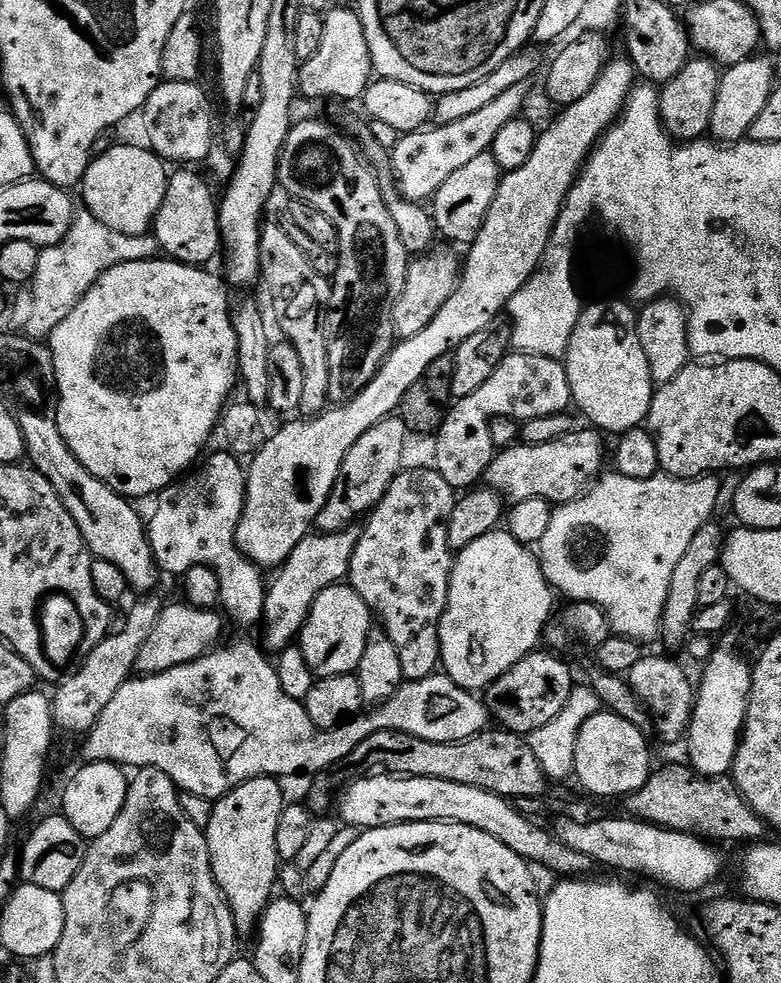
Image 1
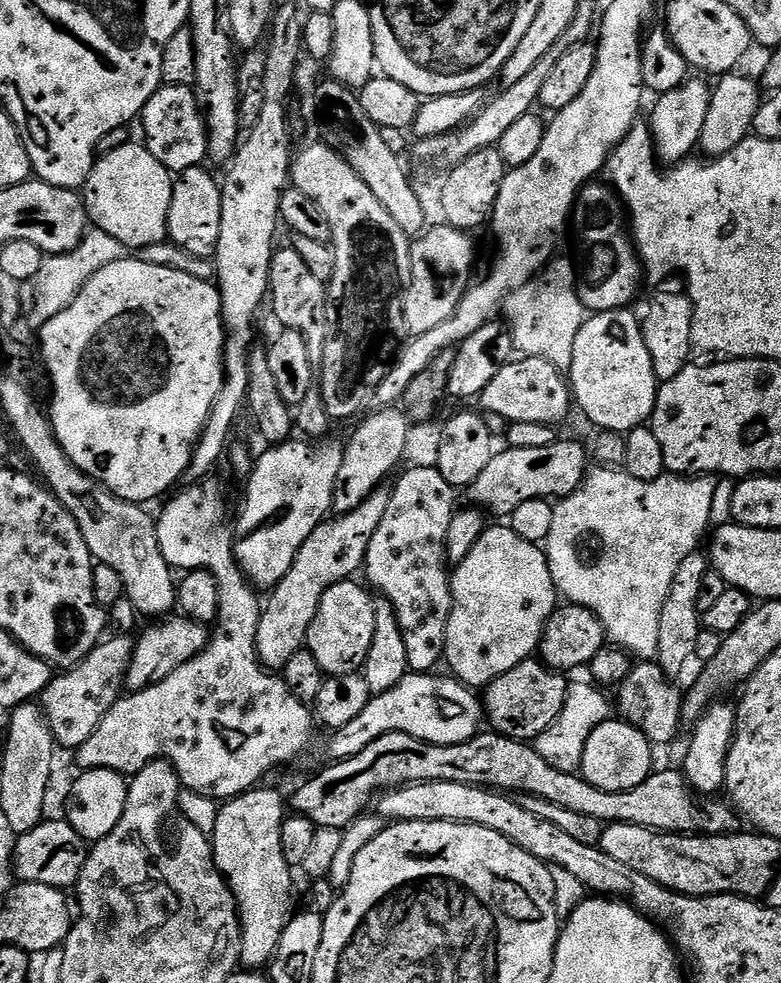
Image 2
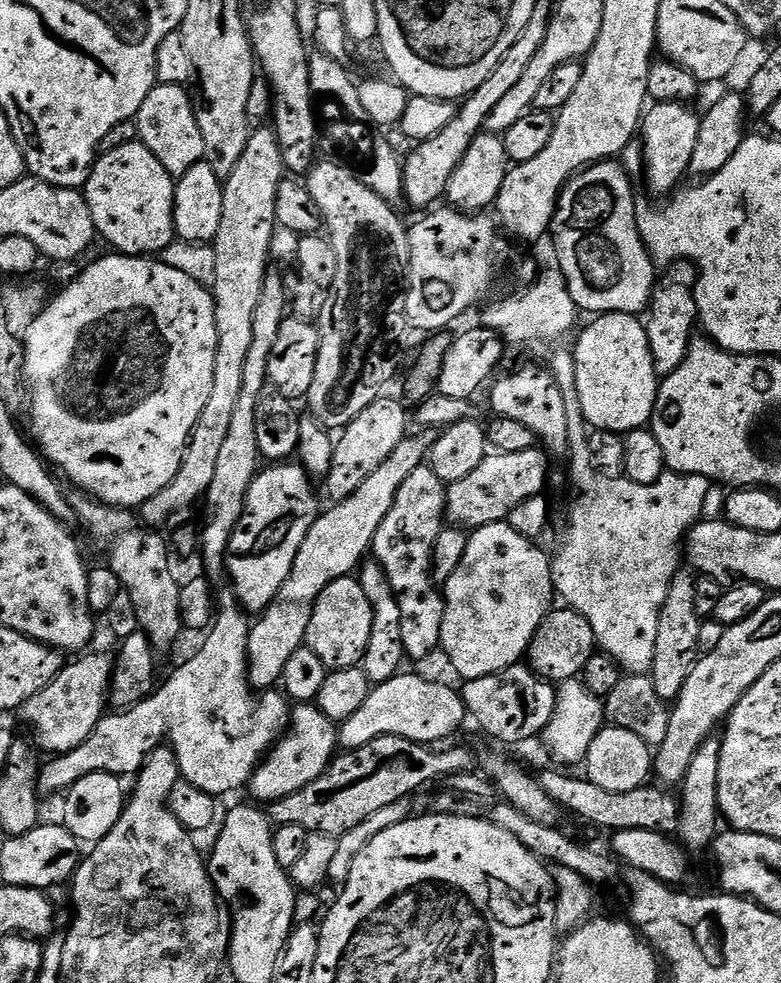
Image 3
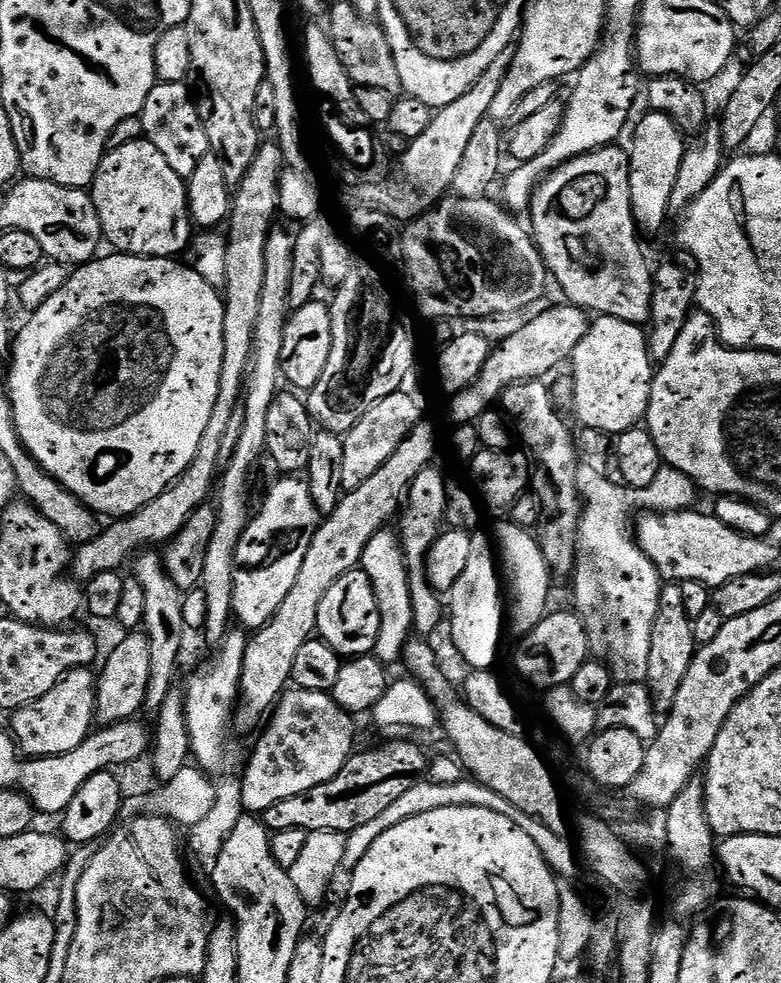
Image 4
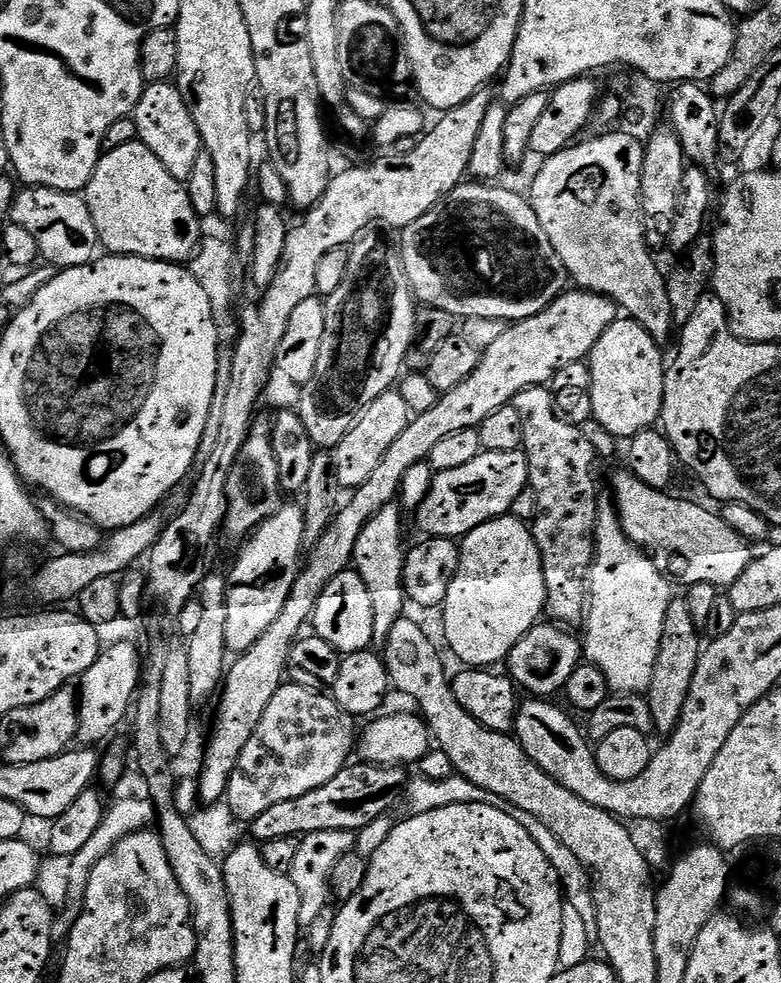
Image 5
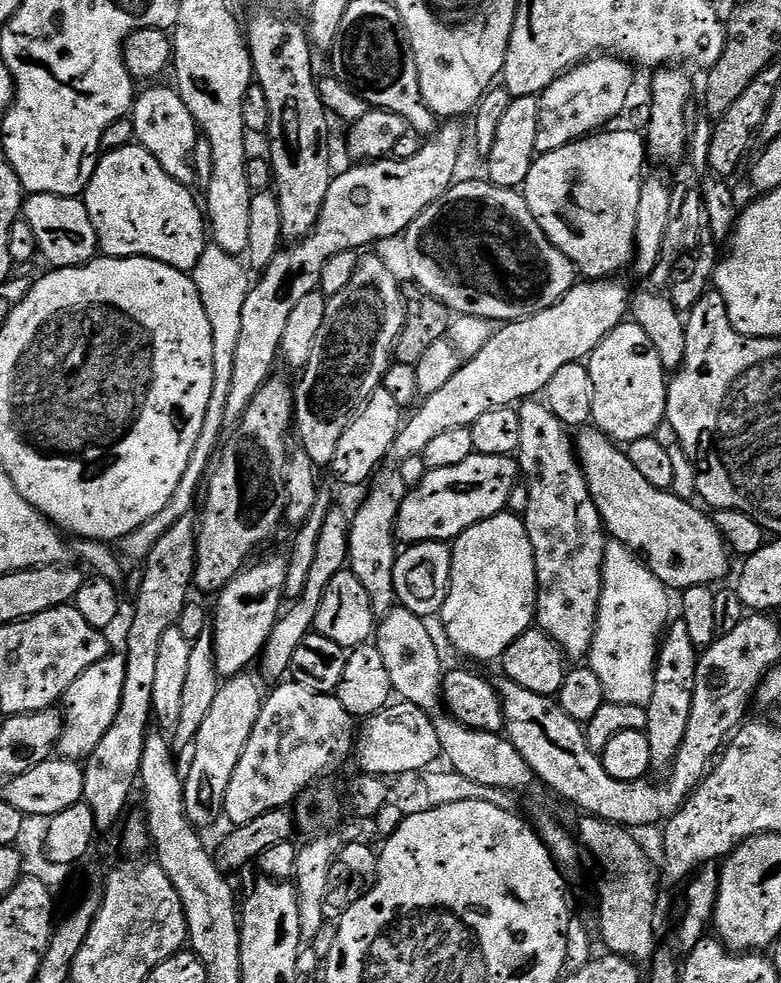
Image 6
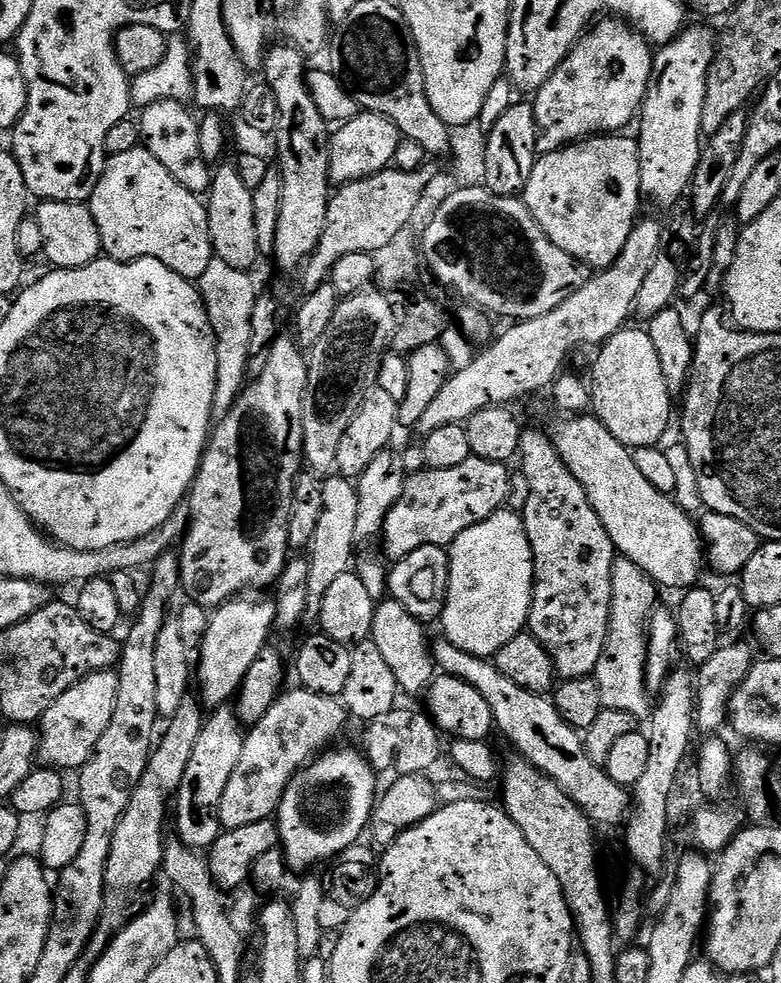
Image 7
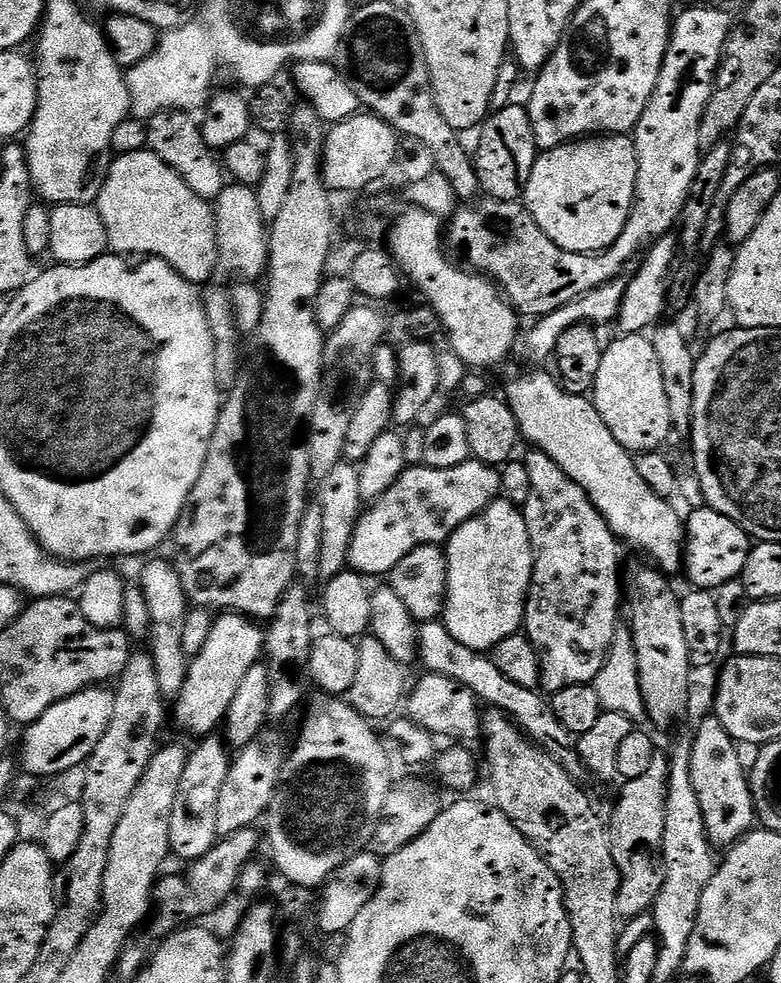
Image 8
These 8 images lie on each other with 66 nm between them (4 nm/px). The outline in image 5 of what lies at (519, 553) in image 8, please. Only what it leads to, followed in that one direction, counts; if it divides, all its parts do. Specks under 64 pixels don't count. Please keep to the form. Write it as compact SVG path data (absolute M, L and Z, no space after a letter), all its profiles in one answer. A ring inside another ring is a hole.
M510 514L499 516L497 520L486 522L482 526L478 526L470 533L469 536L463 537L460 544L460 568L456 571L454 582L450 582L450 590L446 594L442 605L442 613L444 612L444 636L448 639L448 644L452 647L452 652L461 660L461 665L471 666L474 668L487 669L489 666L496 666L496 663L507 661L510 650L518 642L518 638L522 638L522 634L526 634L538 621L545 615L546 605L544 603L544 571L542 570L542 562L538 554L538 546L532 537L532 529L523 520L515 520Z

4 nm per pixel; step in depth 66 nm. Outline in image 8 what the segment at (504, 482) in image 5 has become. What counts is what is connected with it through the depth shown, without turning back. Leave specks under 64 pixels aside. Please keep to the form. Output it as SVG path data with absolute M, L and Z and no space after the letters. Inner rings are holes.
M469 458L453 468L408 466L394 486L359 515L350 538L348 564L365 578L387 577L418 546L443 545L471 516L501 495L500 474L491 464Z

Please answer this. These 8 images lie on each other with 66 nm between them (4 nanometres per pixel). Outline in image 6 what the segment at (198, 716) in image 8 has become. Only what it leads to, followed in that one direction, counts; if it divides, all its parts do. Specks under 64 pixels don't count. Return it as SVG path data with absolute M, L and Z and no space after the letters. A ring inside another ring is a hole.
M276 556L270 557L268 564L272 568L245 567L244 571L239 572L215 597L216 612L214 608L212 641L214 642L216 669L221 678L236 676L239 672L251 669L264 651L276 621L281 618L280 603L285 603L286 600L284 595L285 569L281 567L281 557L280 560Z

